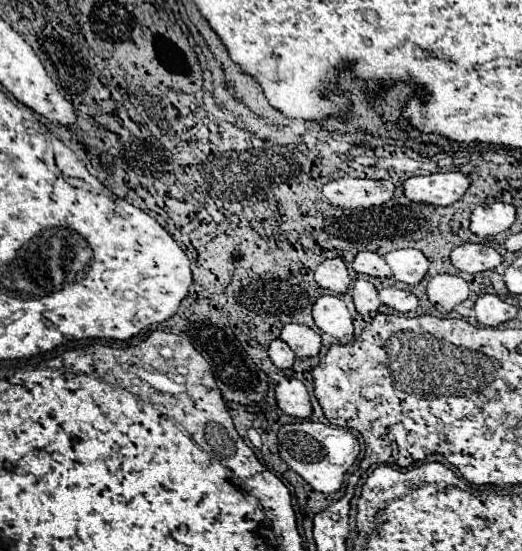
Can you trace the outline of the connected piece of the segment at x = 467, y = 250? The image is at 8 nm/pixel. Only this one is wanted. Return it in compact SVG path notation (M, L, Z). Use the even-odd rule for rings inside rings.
M466 243L450 253L450 261L462 273L482 273L496 269L502 263L502 255L488 245Z

